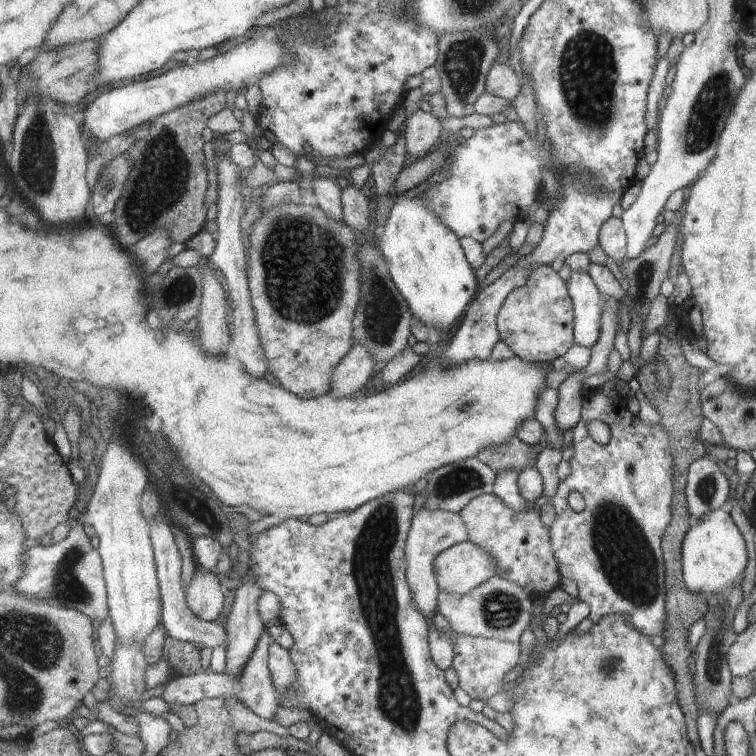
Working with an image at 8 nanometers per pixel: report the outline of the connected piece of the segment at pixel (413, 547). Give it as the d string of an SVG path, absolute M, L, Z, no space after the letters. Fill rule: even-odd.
M422 506L411 520L410 534L407 536L407 582L411 587L412 600L420 614L431 620L438 610L439 584L435 579L435 561L447 548L468 541L466 522L459 513L446 510L430 510Z

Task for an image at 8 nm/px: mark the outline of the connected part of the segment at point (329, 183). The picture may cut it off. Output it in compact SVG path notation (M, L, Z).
M318 176L313 179L312 192L318 206L324 214L334 220L343 222L343 208L341 203L341 189L334 176Z

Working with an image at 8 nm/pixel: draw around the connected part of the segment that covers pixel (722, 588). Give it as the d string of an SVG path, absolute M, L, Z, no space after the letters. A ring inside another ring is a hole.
M722 507L710 510L706 516L702 516L702 520L698 520L698 524L688 528L681 550L683 581L694 594L724 594L728 588L738 586L744 580L744 570L748 564L746 544L730 514L722 510Z

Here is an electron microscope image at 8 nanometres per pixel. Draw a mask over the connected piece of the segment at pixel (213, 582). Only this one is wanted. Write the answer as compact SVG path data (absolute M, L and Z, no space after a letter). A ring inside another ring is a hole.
M197 566L194 578L189 587L187 595L192 610L210 622L221 618L225 612L229 612L226 602L225 590L220 585L220 577L215 571Z

